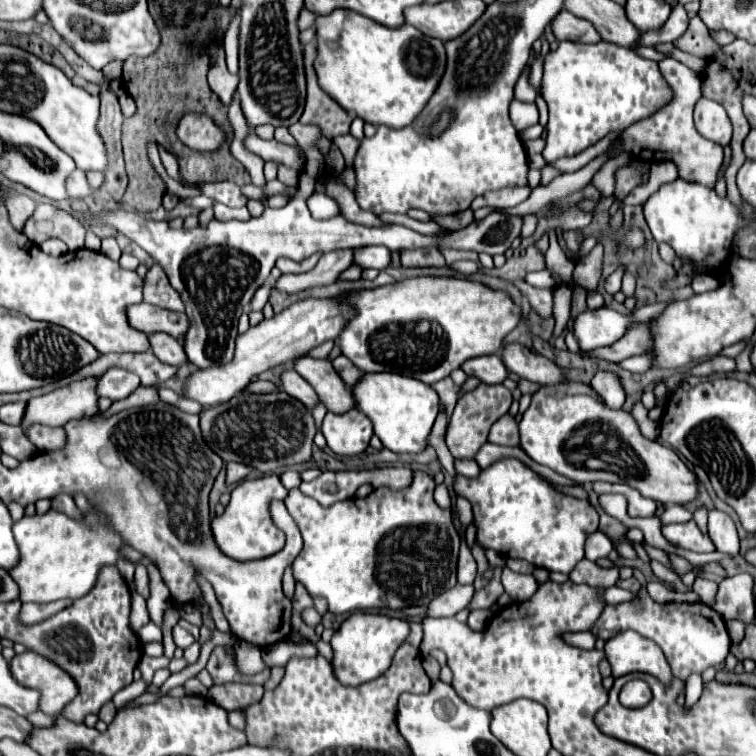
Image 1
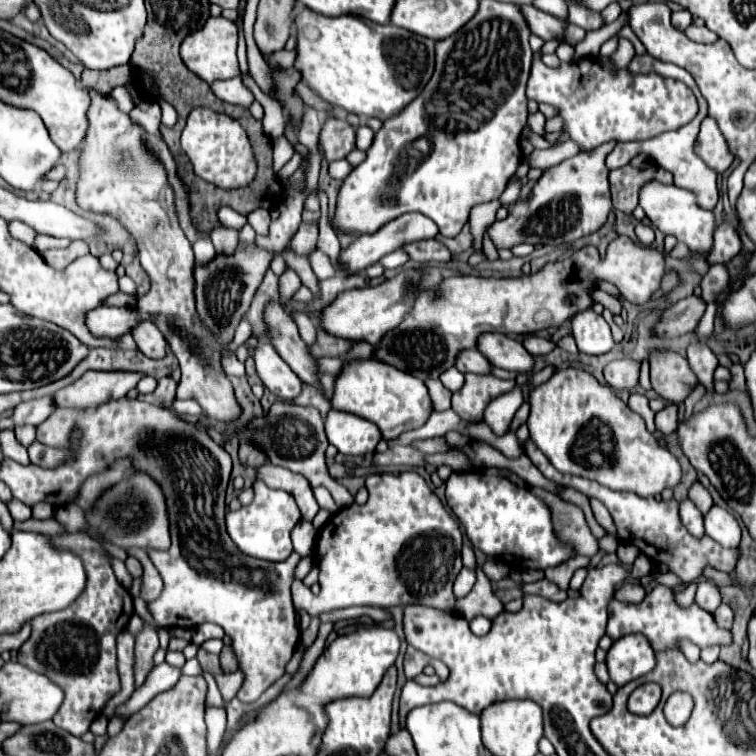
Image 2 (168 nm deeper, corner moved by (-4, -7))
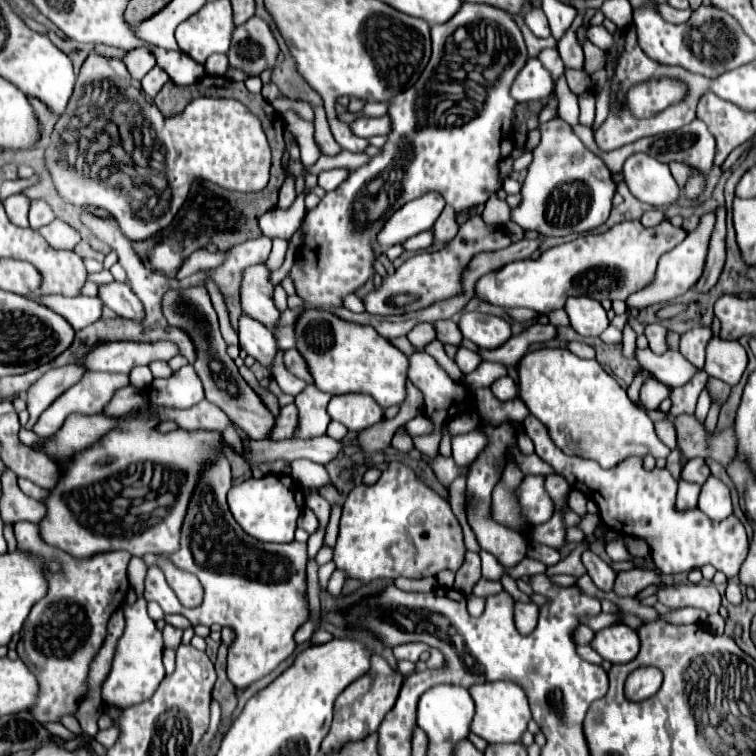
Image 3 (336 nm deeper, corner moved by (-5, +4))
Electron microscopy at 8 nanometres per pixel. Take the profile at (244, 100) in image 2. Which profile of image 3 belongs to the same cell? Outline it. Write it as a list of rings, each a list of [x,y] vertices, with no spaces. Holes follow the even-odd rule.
[[[212,54],[206,64],[204,64],[206,72],[208,74],[218,74],[218,76],[224,76],[226,70],[228,70],[228,58],[224,54]]]

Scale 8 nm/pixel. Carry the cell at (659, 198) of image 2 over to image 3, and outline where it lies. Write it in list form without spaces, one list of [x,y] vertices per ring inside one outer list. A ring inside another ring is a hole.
[[[632,154],[622,166],[622,176],[630,192],[650,206],[668,206],[678,200],[678,184],[670,174],[668,164],[662,164],[648,154]]]

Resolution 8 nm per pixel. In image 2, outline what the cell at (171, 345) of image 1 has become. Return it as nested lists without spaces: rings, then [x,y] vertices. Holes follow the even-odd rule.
[[[139,323],[131,335],[135,337],[139,349],[151,357],[151,359],[163,359],[169,351],[167,339],[161,335],[161,331],[153,323]]]

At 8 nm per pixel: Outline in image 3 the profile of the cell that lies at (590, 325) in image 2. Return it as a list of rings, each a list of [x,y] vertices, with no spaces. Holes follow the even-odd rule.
[[[570,296],[564,304],[572,328],[580,336],[600,336],[608,328],[606,310],[598,300],[586,296]]]

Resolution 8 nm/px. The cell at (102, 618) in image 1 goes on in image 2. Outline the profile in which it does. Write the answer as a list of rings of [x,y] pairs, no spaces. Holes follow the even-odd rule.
[[[65,533],[63,537],[55,537],[55,539],[57,539],[57,543],[61,543],[61,547],[73,547],[73,551],[77,551],[77,555],[81,555],[81,559],[85,563],[85,571],[89,575],[89,587],[83,591],[83,595],[77,599],[77,603],[69,605],[67,609],[55,611],[55,613],[45,613],[45,615],[39,615],[33,619],[33,623],[31,623],[33,633],[19,649],[17,661],[41,675],[47,675],[49,679],[53,679],[53,683],[57,683],[65,691],[65,703],[53,717],[53,723],[57,723],[61,729],[81,737],[89,731],[91,721],[103,711],[105,703],[121,691],[121,681],[119,681],[119,671],[117,671],[117,635],[127,627],[127,621],[133,615],[133,597],[117,581],[117,577],[109,565],[109,559],[103,553],[103,547],[95,539],[91,539],[89,535],[83,535],[83,533]]]

